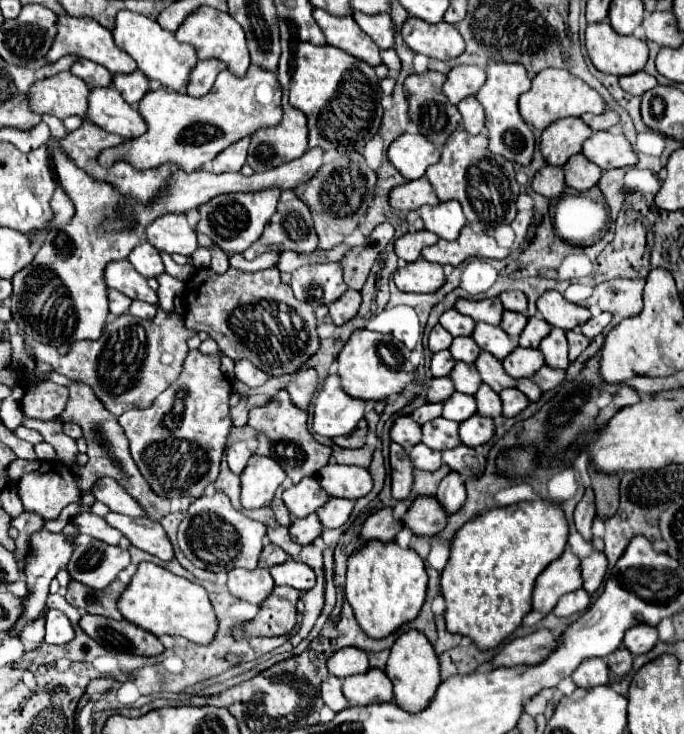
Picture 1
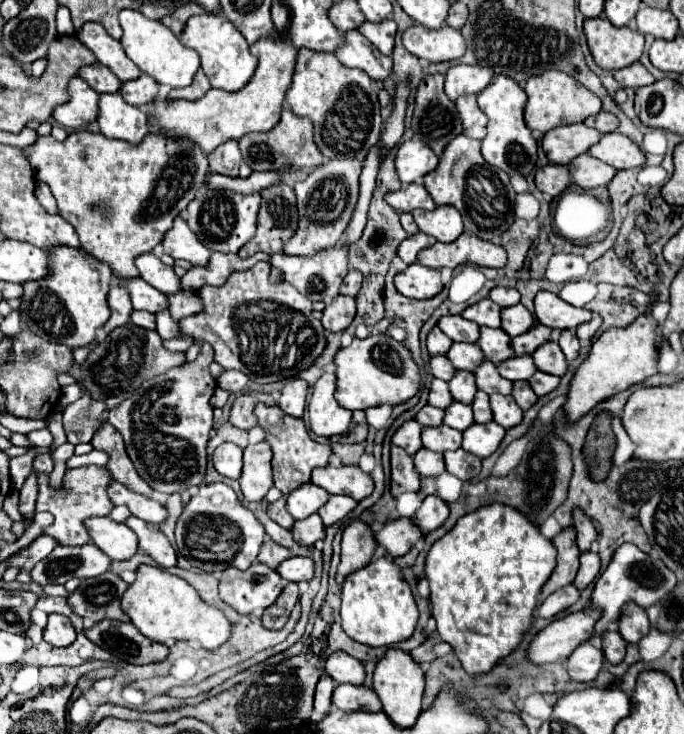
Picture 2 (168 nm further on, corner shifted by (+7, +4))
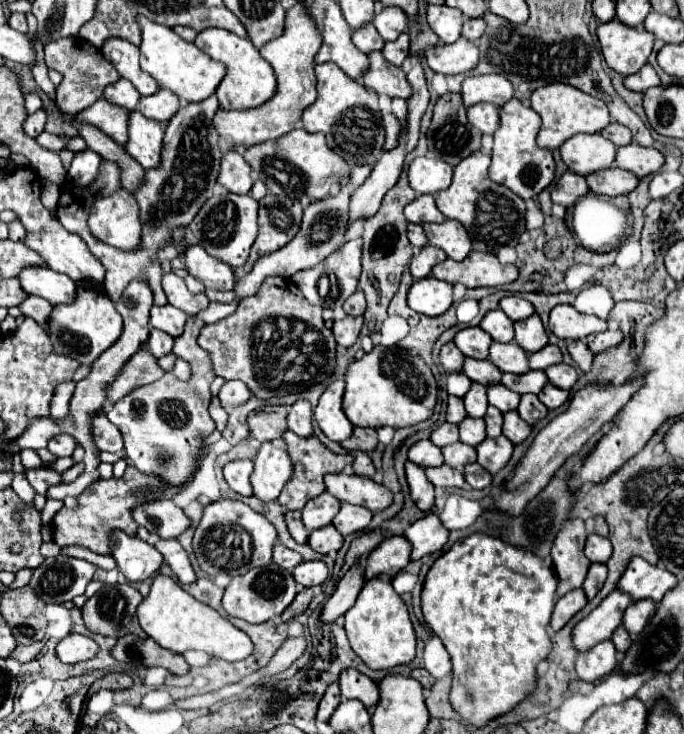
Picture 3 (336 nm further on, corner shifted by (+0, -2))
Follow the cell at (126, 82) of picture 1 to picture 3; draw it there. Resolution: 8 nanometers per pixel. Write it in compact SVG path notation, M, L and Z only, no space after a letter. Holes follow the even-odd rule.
M159 88L153 96L141 96L137 110L143 116L149 116L151 120L167 122L169 116L173 116L179 108L179 98L165 88Z

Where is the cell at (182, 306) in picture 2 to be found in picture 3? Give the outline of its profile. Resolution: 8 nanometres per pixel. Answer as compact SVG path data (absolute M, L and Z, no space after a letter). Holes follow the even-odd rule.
M357 166L351 170L349 174L349 180L341 186L341 192L337 196L327 196L327 198L321 198L317 202L311 202L305 206L305 214L303 214L303 222L301 222L301 230L297 232L297 236L287 244L283 246L281 250L269 254L269 256L261 256L253 270L249 274L245 274L241 278L241 282L237 284L237 300L231 302L231 304L221 304L221 302L211 302L205 312L199 312L195 318L203 320L205 324L213 324L229 314L235 312L237 308L237 302L245 296L251 296L253 292L259 290L261 282L267 278L267 276L293 276L295 272L299 270L305 270L305 268L313 268L317 266L321 260L325 260L331 252L335 252L343 242L345 242L345 232L347 232L347 224L349 224L349 196L353 194L353 190L357 190L365 178L371 174L371 168L369 166Z

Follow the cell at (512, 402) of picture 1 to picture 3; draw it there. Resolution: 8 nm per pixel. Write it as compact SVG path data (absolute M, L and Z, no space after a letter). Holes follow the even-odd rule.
M517 410L515 412L505 412L503 420L505 420L503 422L503 434L513 444L521 444L531 434L531 426L525 424L525 420L521 420L521 416L517 416Z

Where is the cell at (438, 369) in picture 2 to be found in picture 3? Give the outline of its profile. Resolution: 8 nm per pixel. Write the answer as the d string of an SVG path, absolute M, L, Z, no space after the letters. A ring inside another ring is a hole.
M451 372L447 376L447 392L453 394L453 396L463 398L467 394L469 386L471 386L471 382L469 382L469 378L463 372Z

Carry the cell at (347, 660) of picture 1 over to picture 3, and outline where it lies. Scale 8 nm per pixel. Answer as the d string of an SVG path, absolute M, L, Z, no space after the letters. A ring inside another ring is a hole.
M347 668L345 672L341 672L339 678L339 686L341 686L341 694L345 698L355 698L361 700L367 708L375 706L379 700L379 688L373 680L369 680L367 676L363 676L361 672Z

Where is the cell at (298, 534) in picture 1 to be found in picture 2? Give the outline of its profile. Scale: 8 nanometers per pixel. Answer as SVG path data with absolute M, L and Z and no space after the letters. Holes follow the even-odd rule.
M312 514L310 518L296 520L296 524L292 526L292 534L300 546L314 546L318 540L324 540L326 526L322 524L322 518L318 514Z

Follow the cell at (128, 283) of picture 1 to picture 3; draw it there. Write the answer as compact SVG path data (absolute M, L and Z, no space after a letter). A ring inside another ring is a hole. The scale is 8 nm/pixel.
M153 304L151 308L151 320L149 320L151 326L165 330L171 336L179 336L183 332L185 320L187 320L187 314L181 312L179 308L173 308L171 304L165 304L165 306Z

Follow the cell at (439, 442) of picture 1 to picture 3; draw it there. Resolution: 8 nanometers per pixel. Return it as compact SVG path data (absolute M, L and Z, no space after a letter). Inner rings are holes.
M453 442L453 444L445 446L441 452L445 458L445 464L451 468L463 468L463 466L477 460L475 448L469 444L463 444L463 442Z

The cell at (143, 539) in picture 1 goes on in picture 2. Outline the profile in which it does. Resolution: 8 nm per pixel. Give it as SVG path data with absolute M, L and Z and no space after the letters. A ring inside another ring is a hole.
M130 518L126 522L128 528L134 530L140 542L140 550L150 554L162 568L172 568L176 566L176 550L168 542L168 538L162 534L162 530L150 522L142 522L138 518Z

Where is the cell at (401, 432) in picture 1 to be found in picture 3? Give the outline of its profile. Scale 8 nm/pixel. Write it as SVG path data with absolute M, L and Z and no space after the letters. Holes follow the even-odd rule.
M419 440L409 448L409 460L419 466L441 466L443 454L431 440Z

